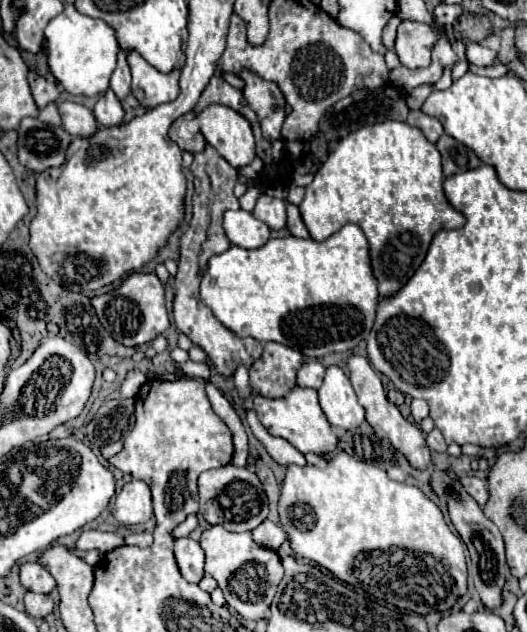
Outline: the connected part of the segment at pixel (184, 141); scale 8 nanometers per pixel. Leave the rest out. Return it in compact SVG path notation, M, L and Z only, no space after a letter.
M189 112L185 114L185 116L181 116L181 118L171 126L171 130L169 130L169 138L171 138L181 150L187 150L187 152L191 152L191 154L203 152L205 146L207 146L205 138L203 138L201 134L191 134L191 132L187 130L187 122L195 120L195 116L197 116L197 114L194 112Z

